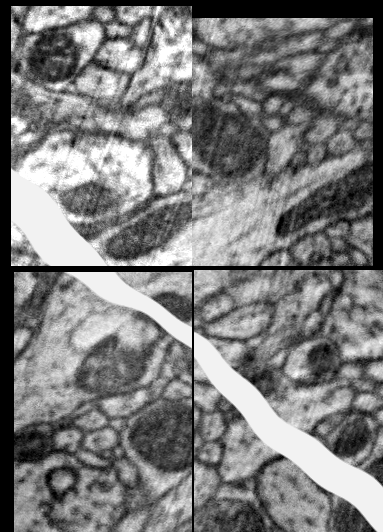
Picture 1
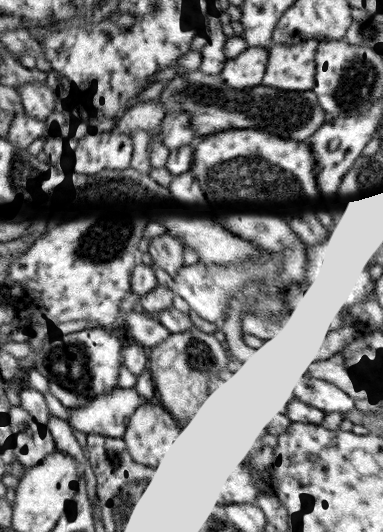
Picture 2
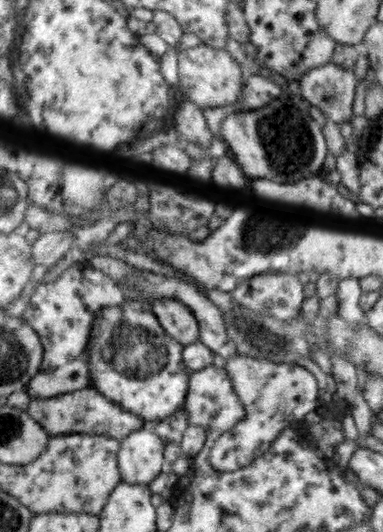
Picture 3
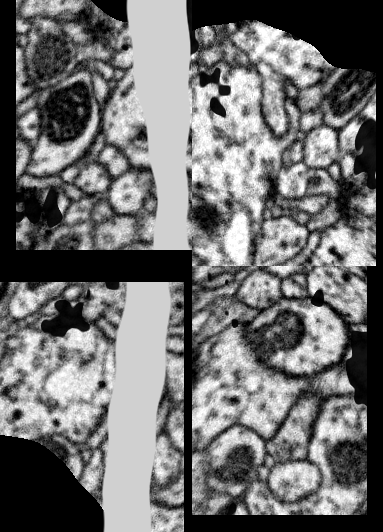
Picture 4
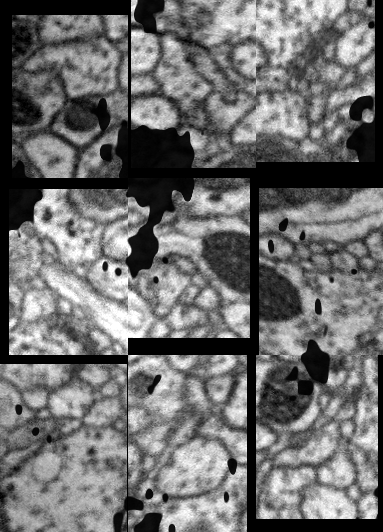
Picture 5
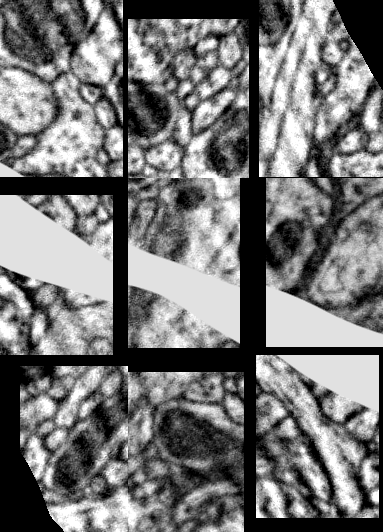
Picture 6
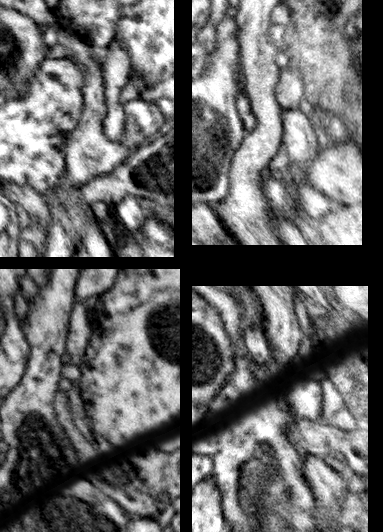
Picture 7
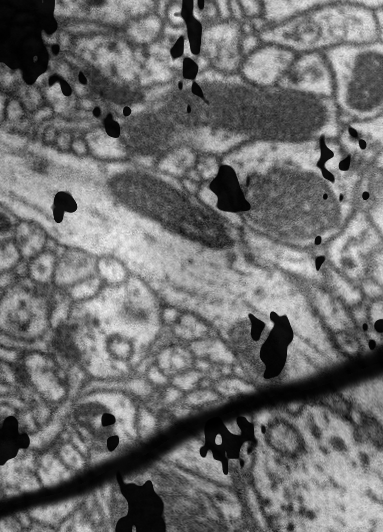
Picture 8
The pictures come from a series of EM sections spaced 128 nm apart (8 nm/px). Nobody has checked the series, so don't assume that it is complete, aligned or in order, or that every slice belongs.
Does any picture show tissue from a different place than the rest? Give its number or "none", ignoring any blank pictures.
7

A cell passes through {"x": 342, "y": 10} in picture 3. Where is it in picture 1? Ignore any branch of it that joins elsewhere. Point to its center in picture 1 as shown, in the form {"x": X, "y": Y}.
{"x": 288, "y": 493}

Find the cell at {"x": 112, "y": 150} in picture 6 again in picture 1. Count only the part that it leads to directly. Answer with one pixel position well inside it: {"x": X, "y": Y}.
{"x": 203, "y": 397}

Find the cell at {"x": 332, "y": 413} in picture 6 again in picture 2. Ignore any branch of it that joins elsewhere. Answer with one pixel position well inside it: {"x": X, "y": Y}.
{"x": 290, "y": 67}

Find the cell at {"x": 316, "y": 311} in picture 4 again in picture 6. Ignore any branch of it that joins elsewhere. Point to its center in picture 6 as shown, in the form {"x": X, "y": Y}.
{"x": 378, "y": 236}

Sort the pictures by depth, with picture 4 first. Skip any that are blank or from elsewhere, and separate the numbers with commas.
4, 3, 5, 2, 8, 1, 6

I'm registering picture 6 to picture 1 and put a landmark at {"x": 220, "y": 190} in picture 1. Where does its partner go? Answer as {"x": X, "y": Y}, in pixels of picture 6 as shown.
{"x": 184, "y": 398}

